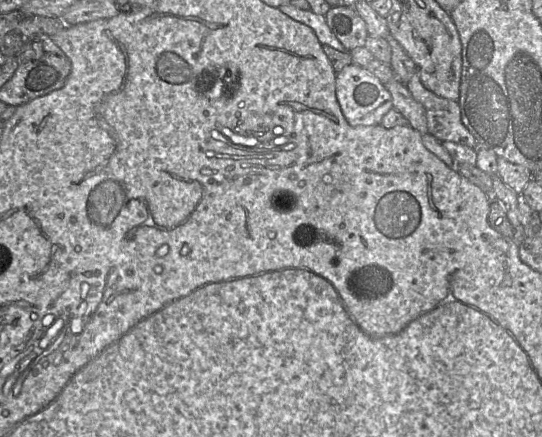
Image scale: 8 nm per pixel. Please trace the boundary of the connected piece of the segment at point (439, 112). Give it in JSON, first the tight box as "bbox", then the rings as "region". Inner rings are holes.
{"bbox":[406,69,477,150],"region":[[[418,69],[411,79],[406,83],[406,86],[411,92],[413,98],[423,105],[426,111],[428,132],[431,135],[433,135],[440,142],[452,141],[461,145],[475,148],[477,150],[475,138],[462,123],[461,110],[457,101],[439,97],[432,91],[426,89],[421,82]]]}

